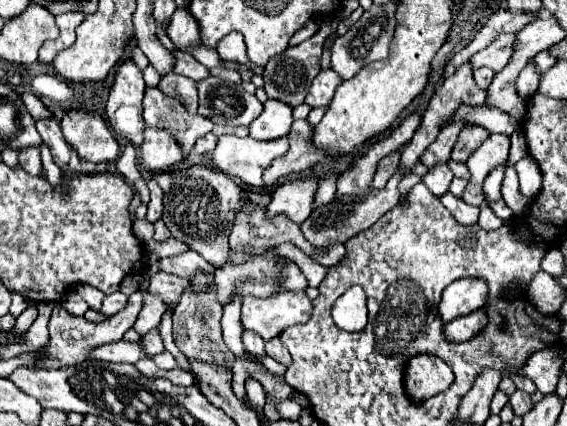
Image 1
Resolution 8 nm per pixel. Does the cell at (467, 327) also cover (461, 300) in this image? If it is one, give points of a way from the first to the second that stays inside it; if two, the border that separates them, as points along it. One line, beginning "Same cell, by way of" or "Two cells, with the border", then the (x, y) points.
Two cells, with the border (445, 325), (460, 316), (467, 316), (483, 308)

